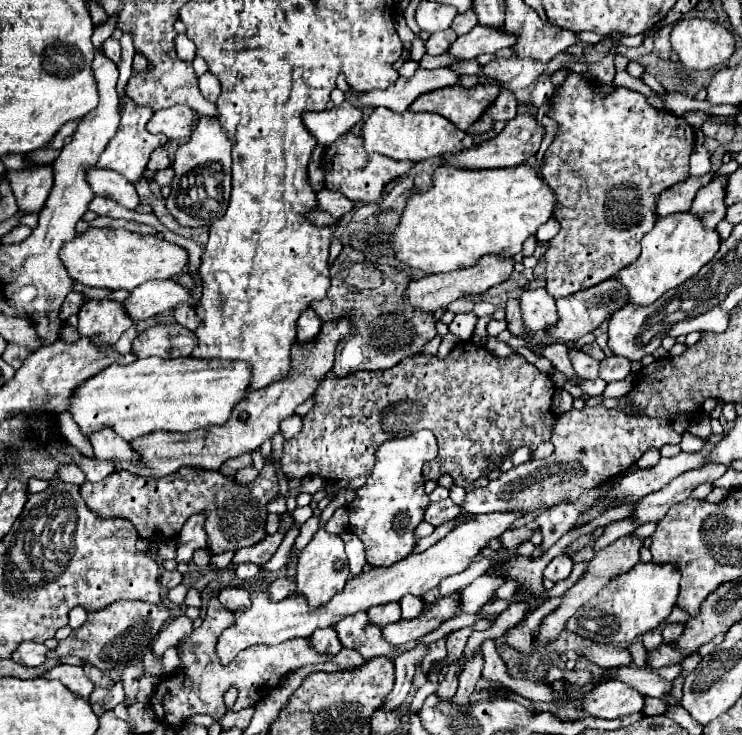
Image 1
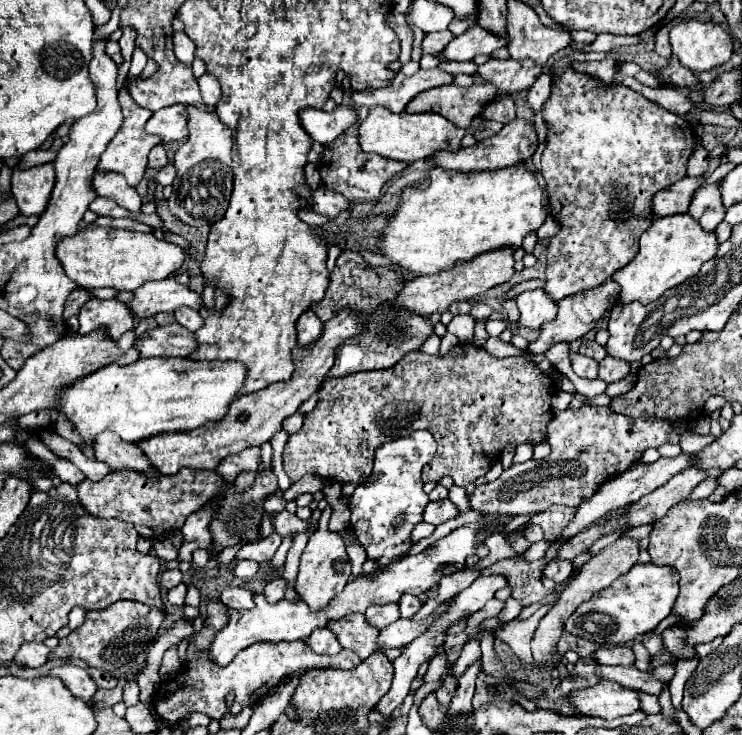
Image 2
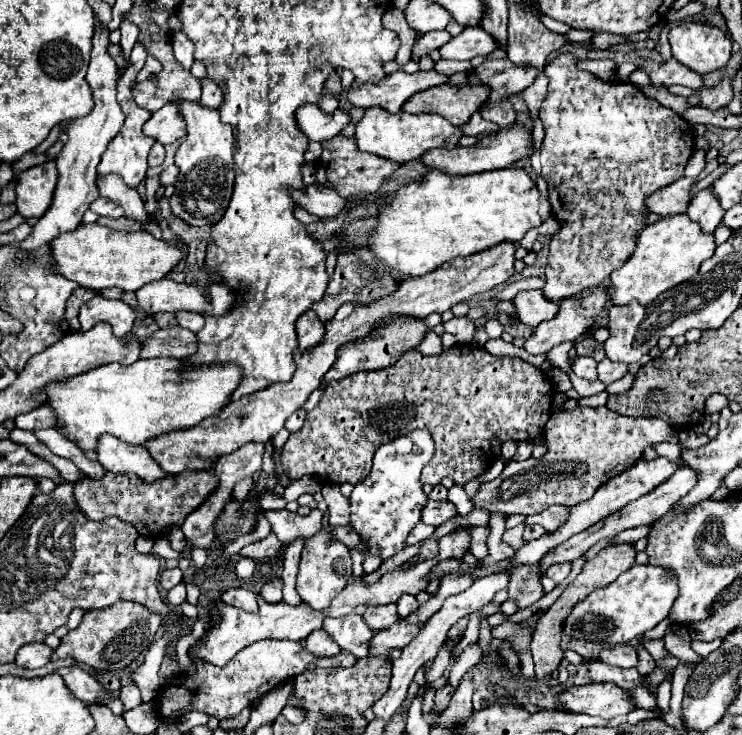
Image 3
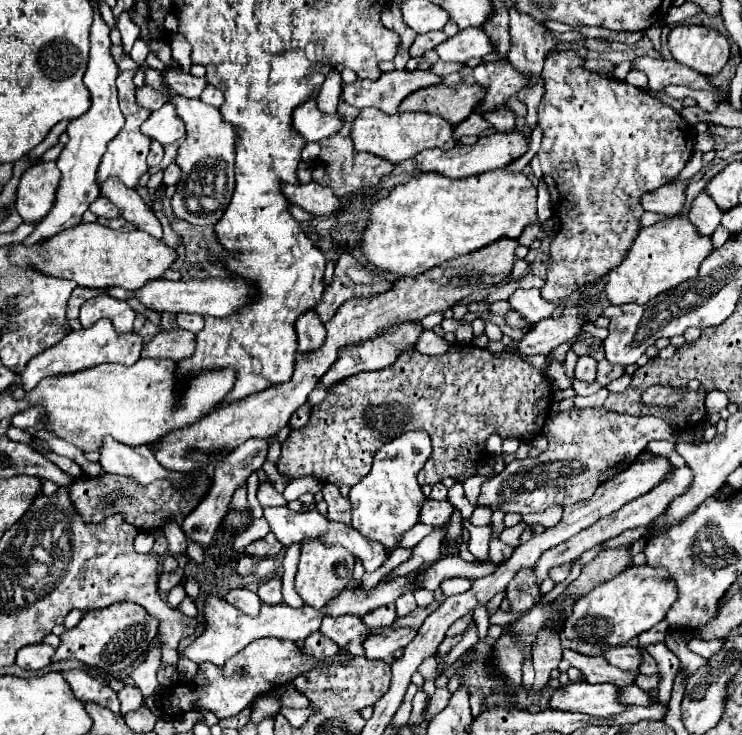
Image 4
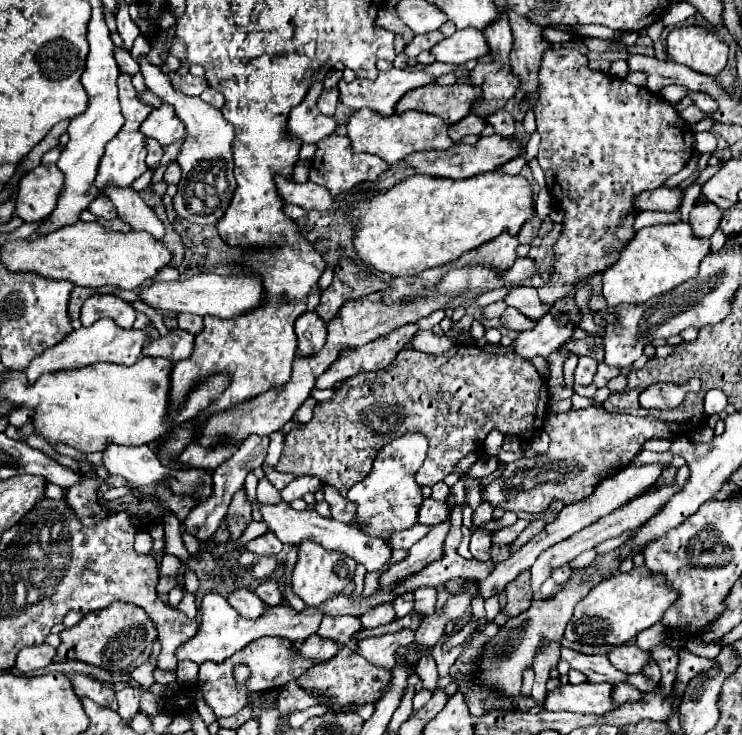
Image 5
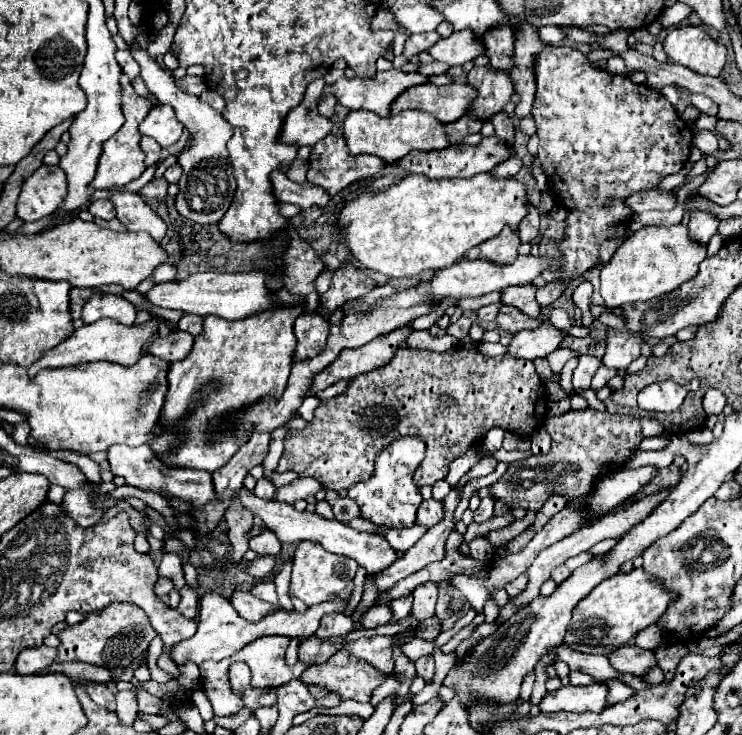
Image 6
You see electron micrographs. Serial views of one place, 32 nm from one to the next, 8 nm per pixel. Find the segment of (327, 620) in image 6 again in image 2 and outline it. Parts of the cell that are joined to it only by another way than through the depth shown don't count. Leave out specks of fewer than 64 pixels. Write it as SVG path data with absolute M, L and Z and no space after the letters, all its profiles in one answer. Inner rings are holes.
M364 614L344 616L342 620L330 622L328 628L336 634L342 648L354 650L362 660L376 654L376 636L380 634L380 630L372 628L366 622Z

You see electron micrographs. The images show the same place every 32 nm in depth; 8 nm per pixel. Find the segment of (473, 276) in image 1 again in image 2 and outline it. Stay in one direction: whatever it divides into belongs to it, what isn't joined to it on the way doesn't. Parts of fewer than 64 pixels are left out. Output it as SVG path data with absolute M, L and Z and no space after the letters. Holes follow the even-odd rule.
M502 248L502 250L496 250L496 252L486 252L486 254L476 256L476 260L472 260L472 262L460 262L454 270L446 270L446 272L438 272L438 274L408 280L404 284L404 290L398 296L396 304L410 310L410 312L430 316L434 312L448 310L448 306L454 300L468 300L468 298L484 294L492 286L508 282L512 274L514 274L514 258L512 258L510 248Z

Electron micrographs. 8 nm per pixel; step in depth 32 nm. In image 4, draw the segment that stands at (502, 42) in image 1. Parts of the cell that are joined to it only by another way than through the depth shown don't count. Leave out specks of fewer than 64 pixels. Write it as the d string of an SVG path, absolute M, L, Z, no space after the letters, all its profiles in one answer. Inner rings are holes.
M464 28L454 38L448 38L436 48L438 56L450 62L468 62L470 58L486 56L492 50L492 42L482 28Z

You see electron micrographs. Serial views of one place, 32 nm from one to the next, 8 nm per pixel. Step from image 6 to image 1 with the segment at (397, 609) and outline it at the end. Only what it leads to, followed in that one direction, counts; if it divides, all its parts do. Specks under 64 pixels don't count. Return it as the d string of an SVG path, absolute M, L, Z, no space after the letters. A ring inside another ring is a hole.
M404 596L404 600L400 600L402 606L402 618L416 618L422 614L424 602L418 596Z

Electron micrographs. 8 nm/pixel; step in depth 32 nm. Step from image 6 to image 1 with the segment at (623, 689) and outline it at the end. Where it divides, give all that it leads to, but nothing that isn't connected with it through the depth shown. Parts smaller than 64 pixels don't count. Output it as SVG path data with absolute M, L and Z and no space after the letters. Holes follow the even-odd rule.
M646 696L646 706L644 706L644 714L646 716L658 716L658 714L666 714L666 704L660 698L648 698Z

